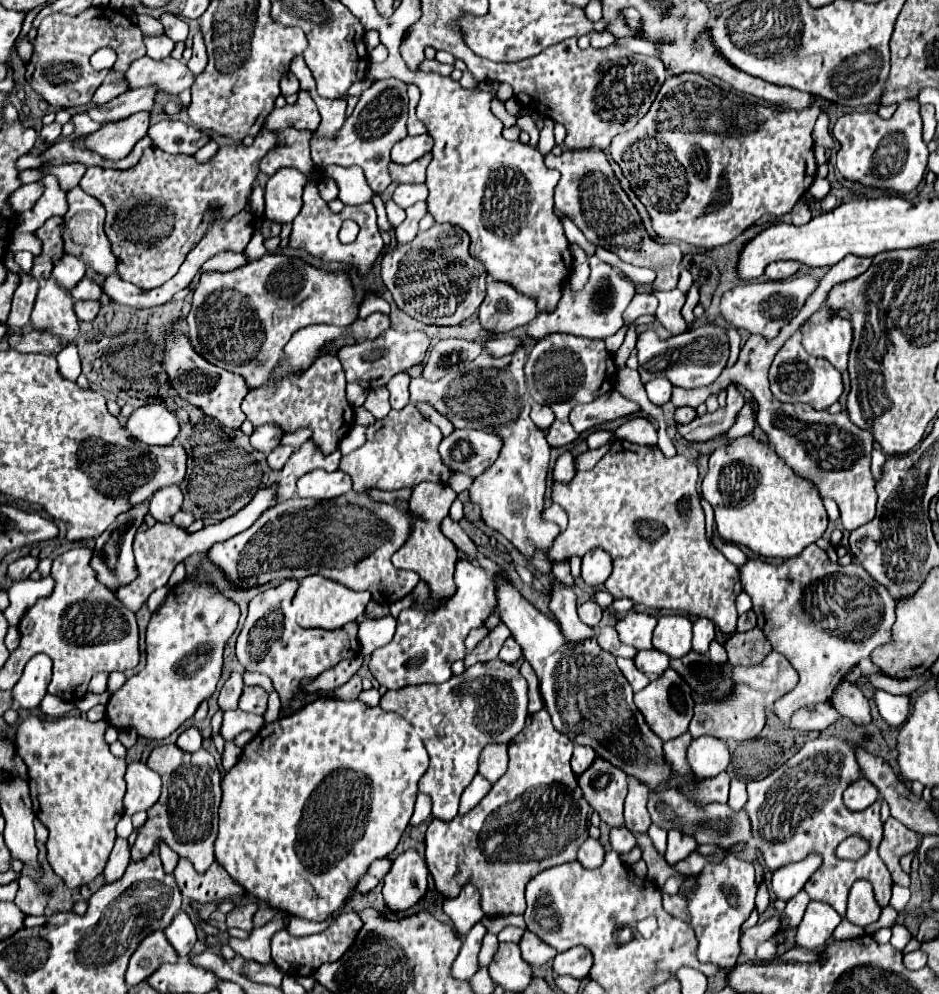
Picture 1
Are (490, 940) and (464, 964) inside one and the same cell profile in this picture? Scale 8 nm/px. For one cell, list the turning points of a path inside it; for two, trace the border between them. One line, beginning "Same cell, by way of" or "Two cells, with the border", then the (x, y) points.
Two cells, with the border (480, 969), (479, 953), (481, 951), (483, 938), (485, 937), (485, 934), (488, 931)

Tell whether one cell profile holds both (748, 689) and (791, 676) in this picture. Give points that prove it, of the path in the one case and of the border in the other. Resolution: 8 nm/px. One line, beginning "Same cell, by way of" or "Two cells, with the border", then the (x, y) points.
Same cell, by way of (754, 694)

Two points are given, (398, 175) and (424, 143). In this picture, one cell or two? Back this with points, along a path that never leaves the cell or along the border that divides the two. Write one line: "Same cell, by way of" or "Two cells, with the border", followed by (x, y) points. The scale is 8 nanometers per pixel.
Two cells, with the border (391, 162), (396, 163), (397, 165), (408, 165), (409, 163), (412, 163), (413, 161), (420, 159), (421, 157), (423, 157), (423, 155), (432, 152)

